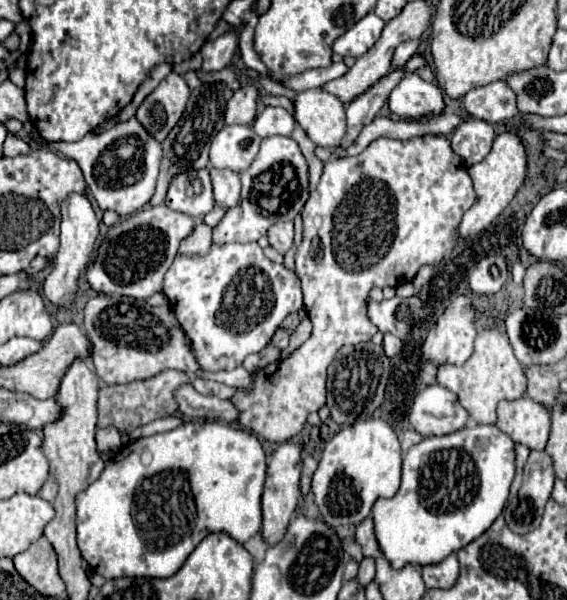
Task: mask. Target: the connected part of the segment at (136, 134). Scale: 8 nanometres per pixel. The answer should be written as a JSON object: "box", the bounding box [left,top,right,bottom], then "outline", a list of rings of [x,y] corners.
{"box":[23,118,160,214],"outline":[[[132,118],[132,122],[118,122],[114,128],[104,130],[100,134],[86,134],[78,142],[44,142],[38,134],[34,134],[35,126],[28,120],[23,123],[23,129],[38,142],[40,146],[48,146],[56,152],[62,152],[66,156],[72,156],[88,182],[88,188],[92,196],[98,202],[98,208],[102,212],[114,210],[116,214],[134,214],[142,210],[152,194],[154,194],[154,184],[158,178],[158,166],[160,166],[160,144],[148,136],[148,132]]]}

